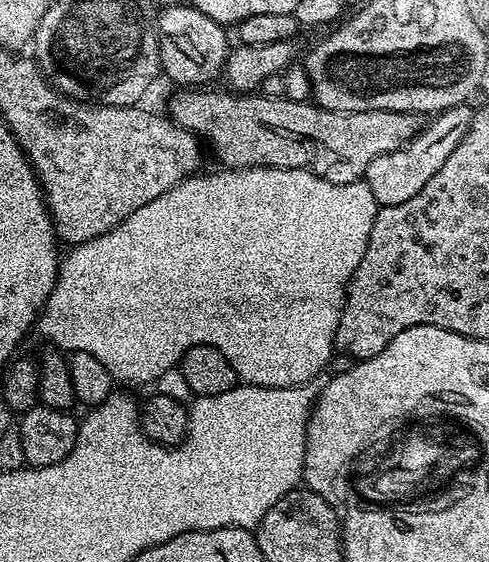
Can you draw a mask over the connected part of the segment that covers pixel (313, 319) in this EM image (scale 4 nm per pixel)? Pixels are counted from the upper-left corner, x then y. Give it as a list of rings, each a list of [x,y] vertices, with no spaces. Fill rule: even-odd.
[[[238,167],[236,169],[216,169],[210,175],[201,175],[202,173],[194,173],[189,178],[184,179],[179,185],[175,185],[171,189],[167,189],[163,193],[163,197],[155,197],[155,201],[147,201],[147,205],[143,205],[143,209],[135,209],[135,213],[131,213],[131,217],[127,217],[119,225],[115,225],[115,229],[111,229],[107,233],[103,233],[99,237],[95,237],[86,243],[76,244],[72,248],[73,251],[69,256],[60,260],[57,268],[57,280],[51,289],[49,299],[45,302],[44,309],[41,310],[40,316],[35,324],[36,330],[41,330],[41,335],[45,339],[50,339],[54,348],[60,349],[65,353],[78,351],[79,353],[91,353],[95,357],[95,361],[100,361],[103,369],[107,369],[107,373],[111,373],[111,377],[118,383],[149,383],[156,384],[159,377],[167,370],[176,368],[182,357],[187,353],[187,349],[191,349],[195,345],[211,345],[215,349],[219,349],[219,353],[223,353],[223,357],[227,357],[227,361],[231,361],[231,369],[235,369],[238,380],[242,384],[250,387],[292,387],[300,388],[300,383],[309,383],[325,366],[329,363],[329,358],[335,355],[335,329],[339,329],[339,317],[341,310],[345,304],[345,293],[349,289],[349,283],[353,279],[355,269],[359,265],[359,261],[363,261],[363,253],[367,253],[367,241],[371,237],[371,225],[375,225],[375,217],[379,210],[379,205],[375,201],[375,193],[371,193],[371,189],[365,182],[358,181],[356,183],[332,183],[323,177],[319,177],[314,171],[309,171],[306,167],[303,169],[291,169],[290,167]]]

